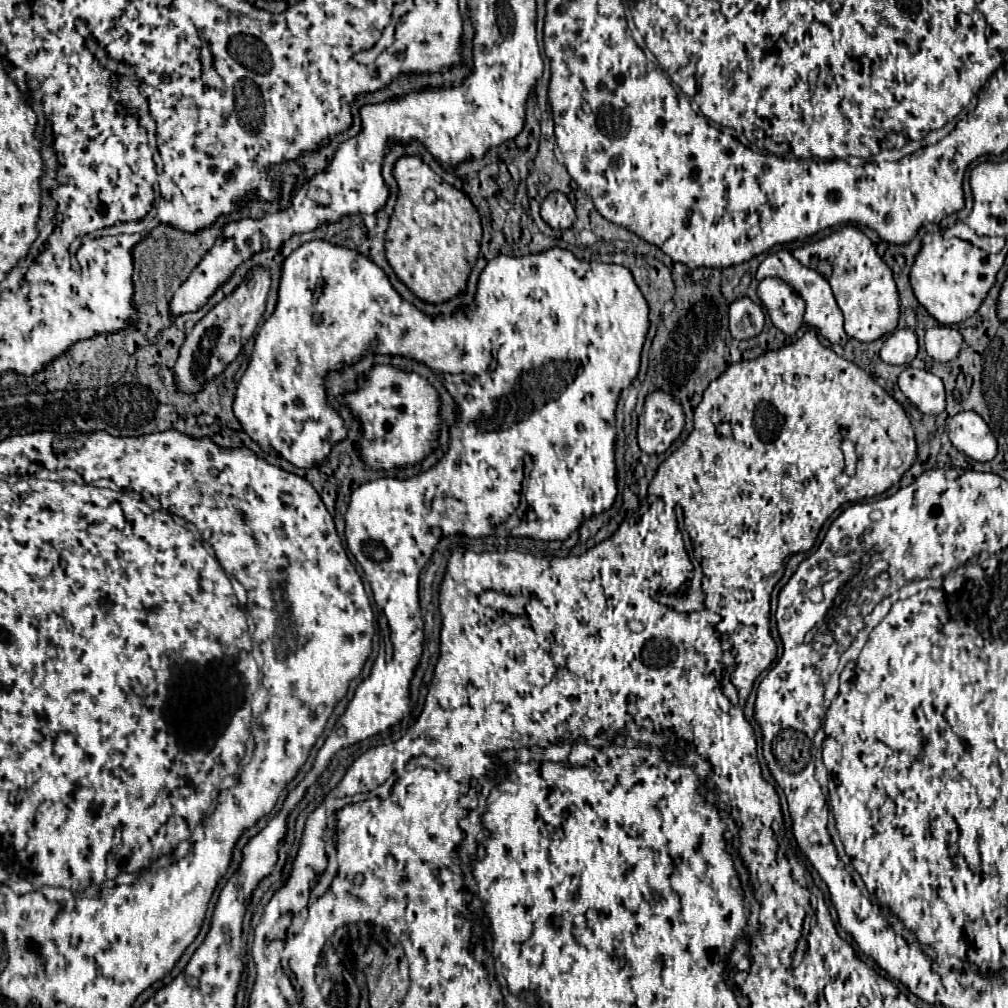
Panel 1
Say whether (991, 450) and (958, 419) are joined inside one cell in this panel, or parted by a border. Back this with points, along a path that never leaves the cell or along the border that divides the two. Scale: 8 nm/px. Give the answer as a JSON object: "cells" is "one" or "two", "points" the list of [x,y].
{"cells":"one","points":[[971,442],[967,425]]}

